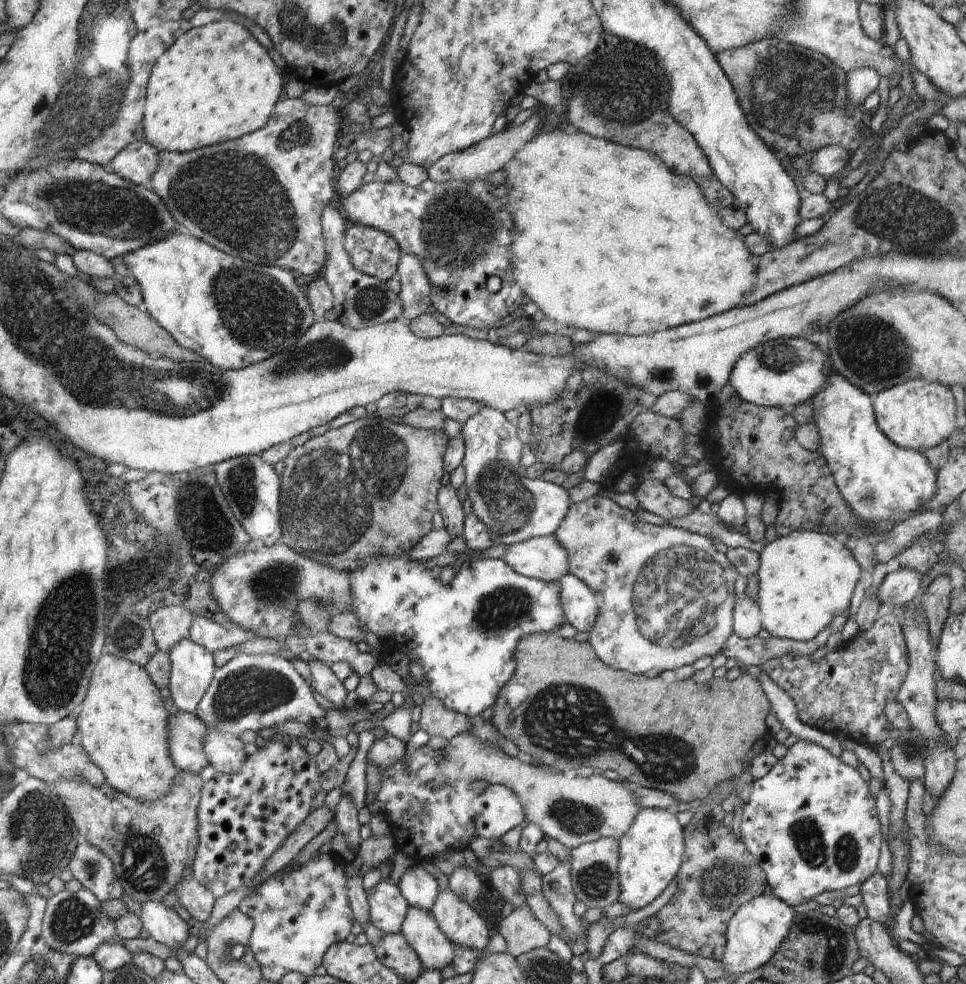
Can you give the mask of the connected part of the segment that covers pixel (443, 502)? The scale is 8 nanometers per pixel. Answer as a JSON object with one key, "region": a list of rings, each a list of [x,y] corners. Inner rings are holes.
{"region":[[[450,484],[440,486],[437,495],[439,515],[442,516],[444,527],[450,532],[450,538],[455,539],[463,534],[465,518],[463,504],[458,498],[456,488]]]}

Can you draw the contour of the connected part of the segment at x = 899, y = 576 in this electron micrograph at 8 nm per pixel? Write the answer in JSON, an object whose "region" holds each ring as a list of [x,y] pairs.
{"region":[[[902,567],[900,570],[887,574],[879,586],[878,600],[880,604],[894,604],[905,608],[916,598],[922,584],[922,574],[916,570]]]}

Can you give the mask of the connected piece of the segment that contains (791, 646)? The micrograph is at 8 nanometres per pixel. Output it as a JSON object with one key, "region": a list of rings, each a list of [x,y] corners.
{"region":[[[735,633],[724,642],[721,654],[726,659],[735,658],[742,662],[744,666],[762,667],[764,662],[786,656],[786,654],[796,654],[796,656],[811,656],[818,648],[814,648],[810,642],[793,642],[791,639],[780,639],[774,636],[763,640],[758,636],[742,639]]]}

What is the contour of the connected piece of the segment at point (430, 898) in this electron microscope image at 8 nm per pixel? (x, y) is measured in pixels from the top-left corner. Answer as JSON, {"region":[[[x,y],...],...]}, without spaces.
{"region":[[[415,862],[405,870],[398,889],[409,906],[431,910],[434,900],[440,892],[437,880],[422,867],[422,862]]]}

